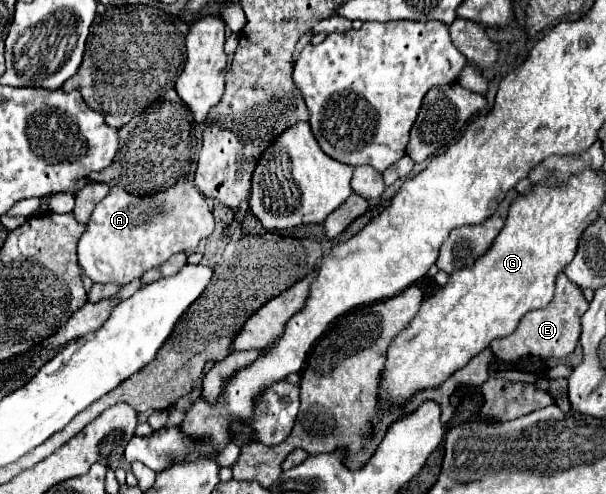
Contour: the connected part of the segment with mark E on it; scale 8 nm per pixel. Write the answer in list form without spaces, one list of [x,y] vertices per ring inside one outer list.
[[[564,272],[558,274],[556,278],[556,292],[552,302],[536,312],[528,312],[514,334],[506,336],[506,338],[496,338],[490,348],[494,352],[494,356],[498,356],[500,360],[518,360],[524,356],[536,356],[542,360],[564,360],[566,356],[570,356],[578,344],[580,338],[580,316],[586,312],[588,308],[588,300],[582,296],[582,290],[578,286],[572,286],[572,282],[566,278]]]

